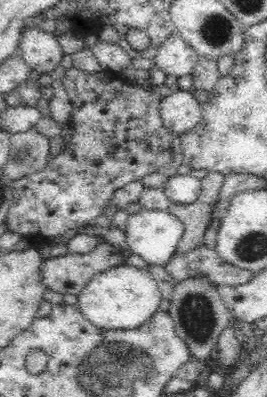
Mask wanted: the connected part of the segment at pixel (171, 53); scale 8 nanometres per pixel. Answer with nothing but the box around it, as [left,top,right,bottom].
[153,31,200,78]

